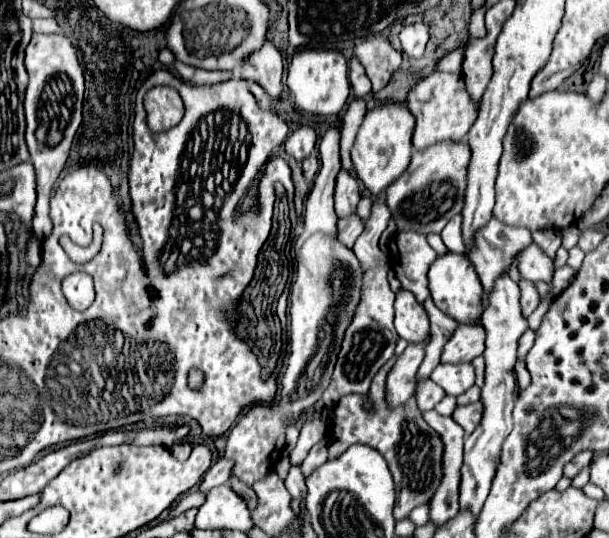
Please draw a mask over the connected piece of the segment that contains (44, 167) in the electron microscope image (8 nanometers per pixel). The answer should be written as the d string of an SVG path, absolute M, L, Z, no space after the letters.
M33 34L29 46L25 48L25 68L29 72L29 86L23 102L27 116L27 146L37 174L37 200L32 227L34 234L43 242L53 228L49 216L51 190L69 158L75 132L81 124L85 84L77 52L63 34Z

